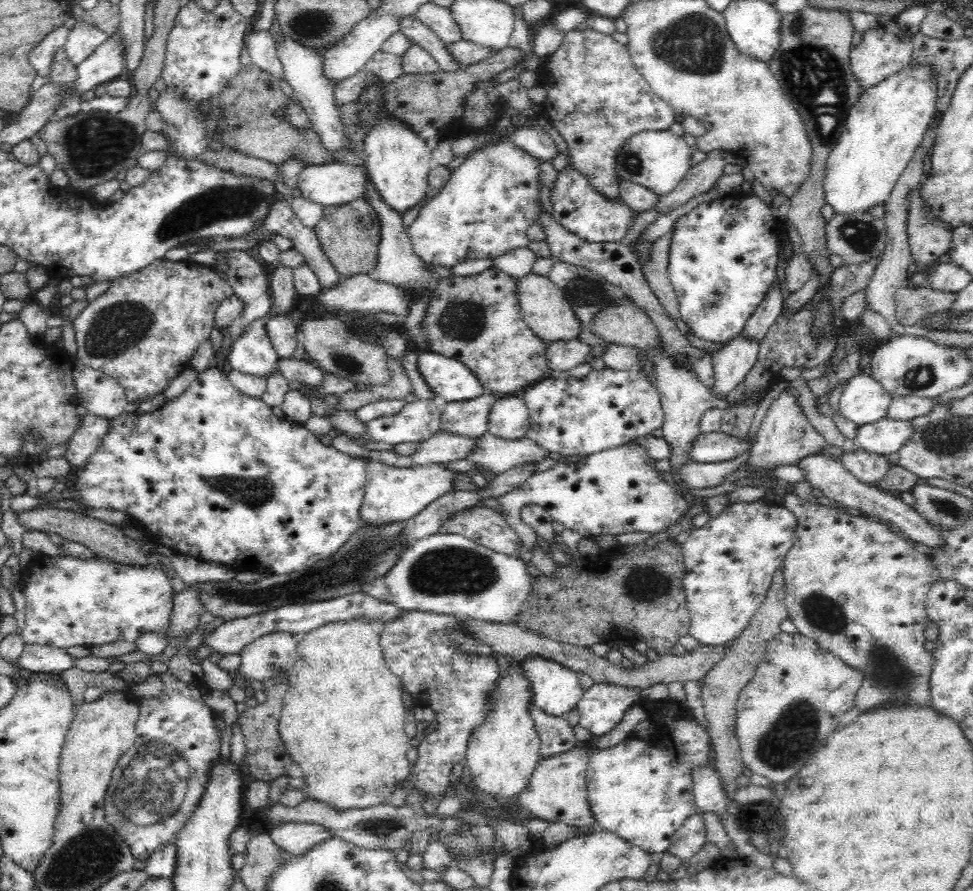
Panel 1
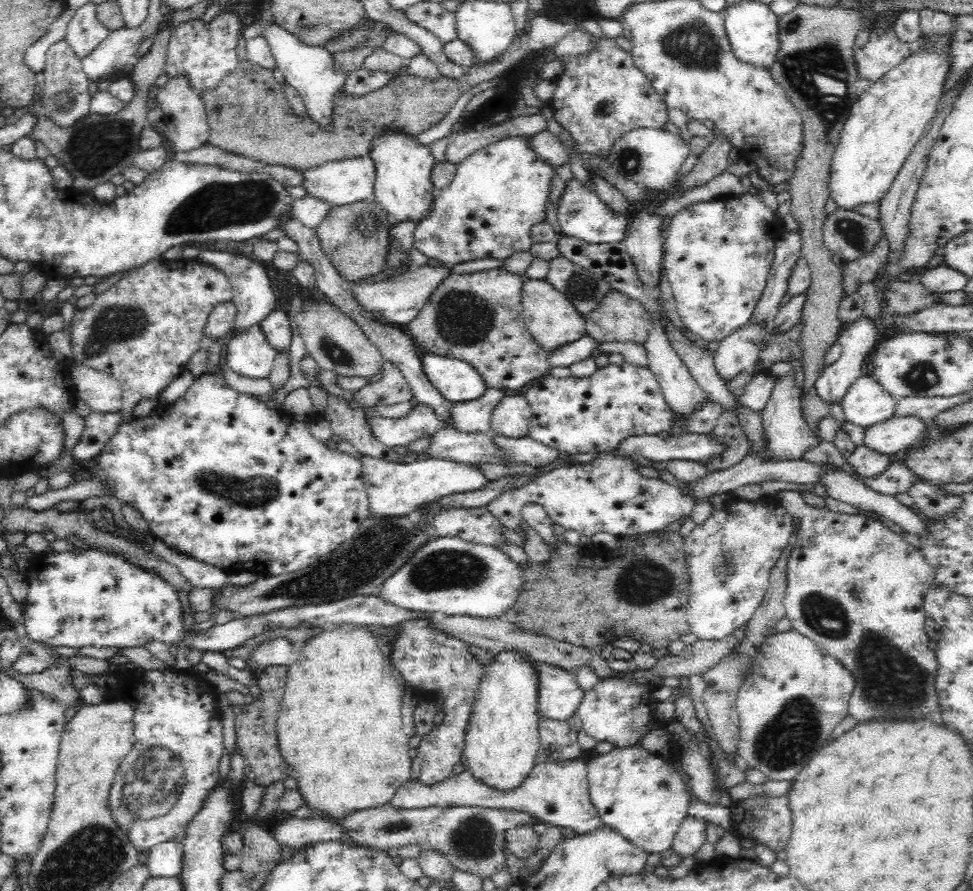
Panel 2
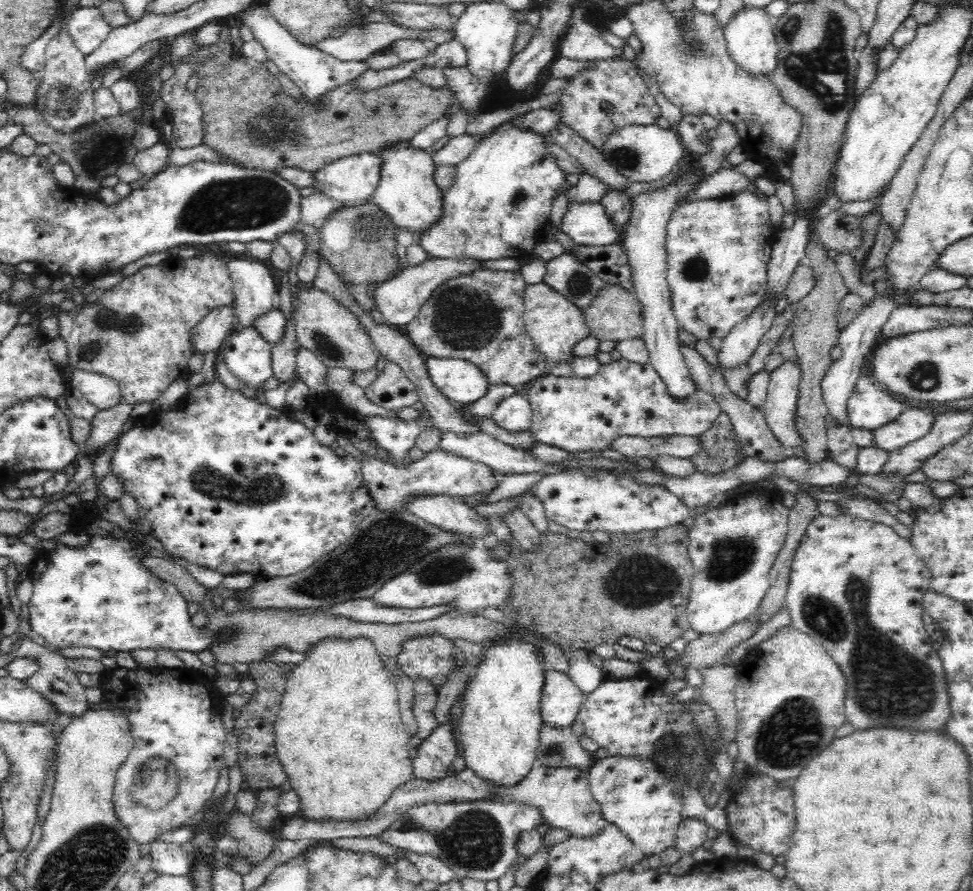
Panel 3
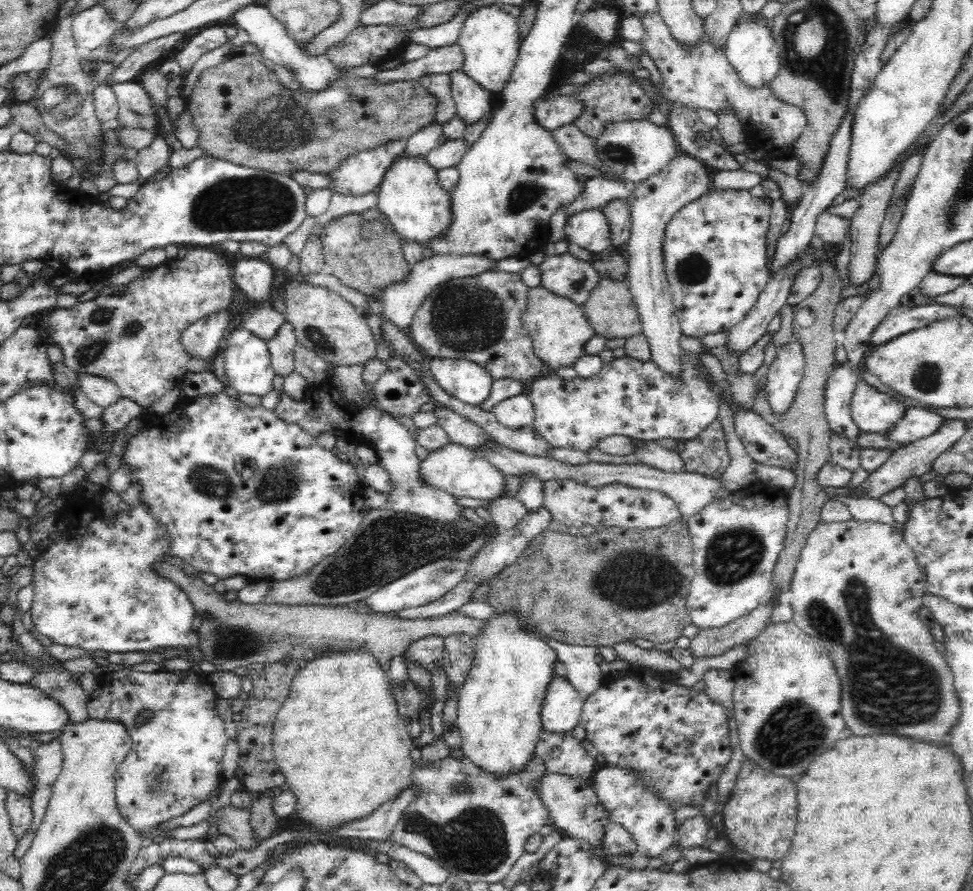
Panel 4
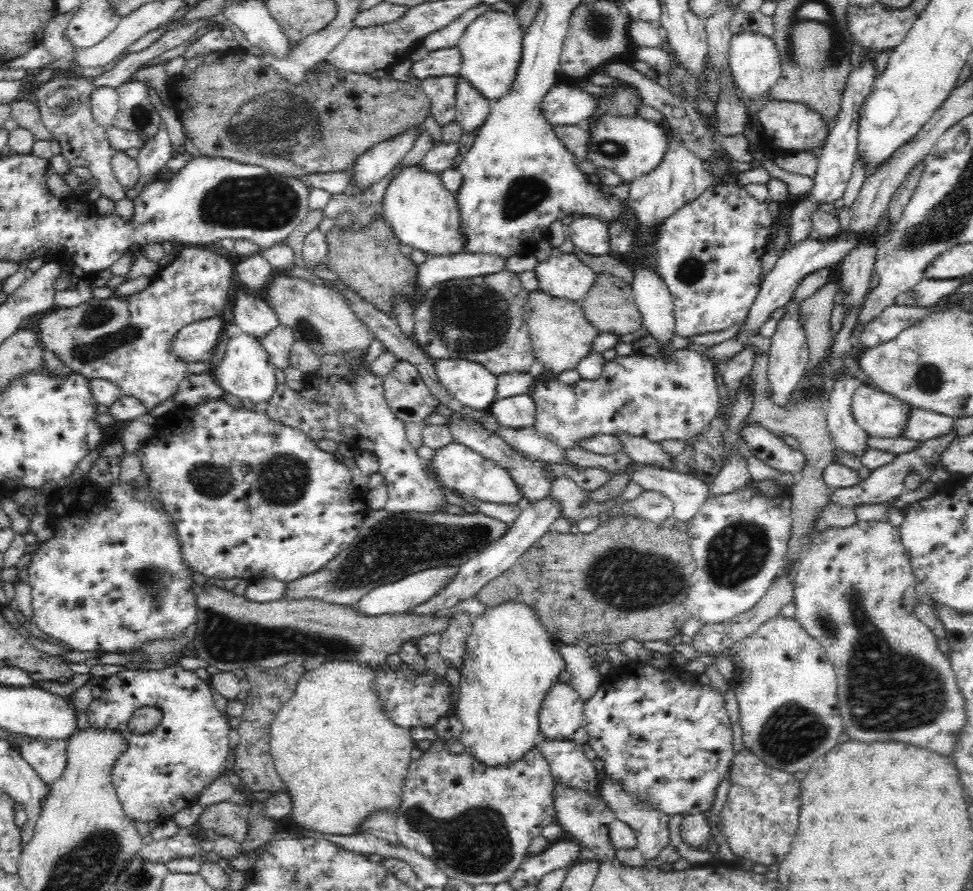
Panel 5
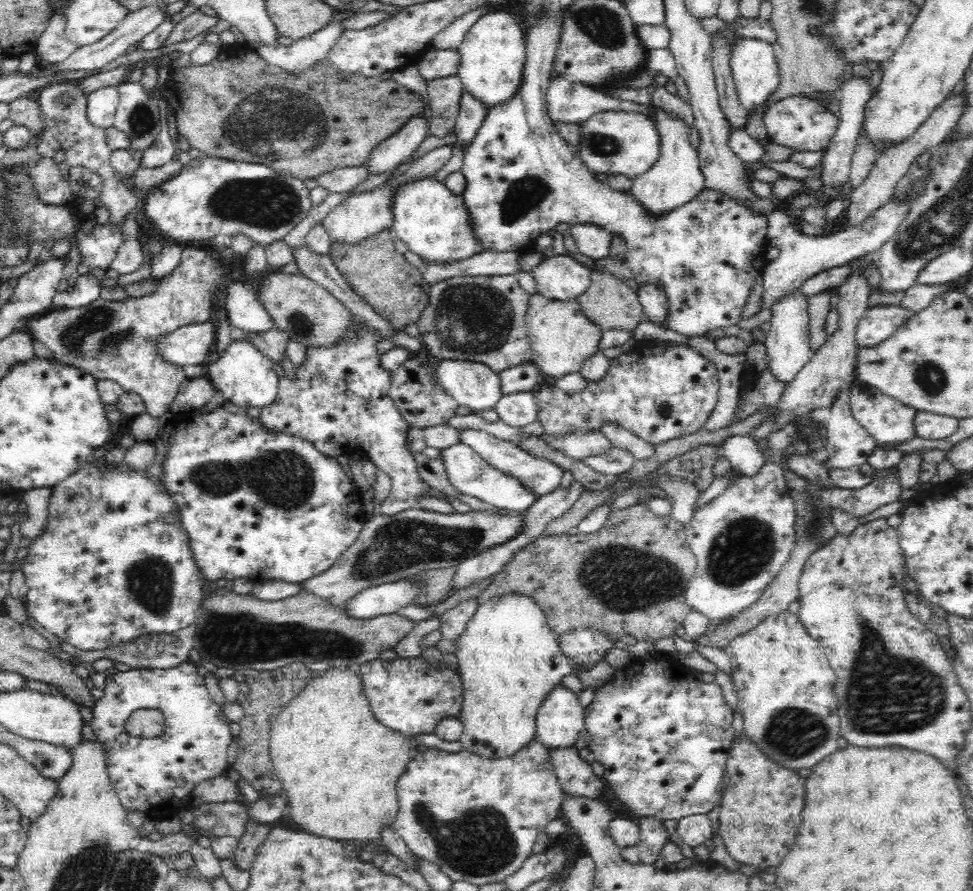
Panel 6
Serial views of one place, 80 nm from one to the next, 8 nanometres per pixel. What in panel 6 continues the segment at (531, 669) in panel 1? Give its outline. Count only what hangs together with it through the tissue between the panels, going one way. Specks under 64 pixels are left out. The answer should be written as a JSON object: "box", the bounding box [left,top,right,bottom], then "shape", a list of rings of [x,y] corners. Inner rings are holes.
{"box":[536,684,584,748],"shape":[[[562,684],[553,688],[546,700],[539,706],[536,715],[536,739],[547,748],[562,748],[574,745],[578,732],[584,728],[584,707],[579,701],[578,693]]]}

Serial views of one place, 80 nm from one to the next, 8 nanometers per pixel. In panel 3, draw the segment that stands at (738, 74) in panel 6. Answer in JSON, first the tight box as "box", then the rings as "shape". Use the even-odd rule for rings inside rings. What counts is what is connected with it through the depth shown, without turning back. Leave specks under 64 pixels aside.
{"box":[723,6,779,76],"shape":[[[742,6],[723,28],[727,49],[737,66],[742,67],[752,76],[769,75],[776,68],[779,48],[775,34],[775,21],[764,8]]]}

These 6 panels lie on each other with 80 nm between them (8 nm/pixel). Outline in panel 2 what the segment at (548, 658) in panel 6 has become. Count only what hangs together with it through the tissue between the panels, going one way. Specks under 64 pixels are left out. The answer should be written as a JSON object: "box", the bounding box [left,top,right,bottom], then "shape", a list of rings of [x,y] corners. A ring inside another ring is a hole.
{"box":[463,653,541,791],"shape":[[[524,653],[494,654],[475,696],[463,752],[463,763],[480,783],[497,791],[511,791],[528,778],[541,745],[536,704],[534,664]]]}

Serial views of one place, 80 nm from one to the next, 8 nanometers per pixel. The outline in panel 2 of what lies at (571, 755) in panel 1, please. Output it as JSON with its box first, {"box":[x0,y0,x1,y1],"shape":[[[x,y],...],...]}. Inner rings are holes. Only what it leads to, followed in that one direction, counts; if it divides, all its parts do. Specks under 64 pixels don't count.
{"box":[391,758,602,835],"shape":[[[580,758],[536,762],[528,778],[511,791],[497,791],[483,785],[470,771],[453,774],[443,783],[426,786],[416,781],[406,781],[392,797],[391,805],[412,810],[426,807],[480,807],[526,812],[550,825],[572,828],[576,835],[586,835],[601,827],[602,821],[589,797],[587,763]]]}

